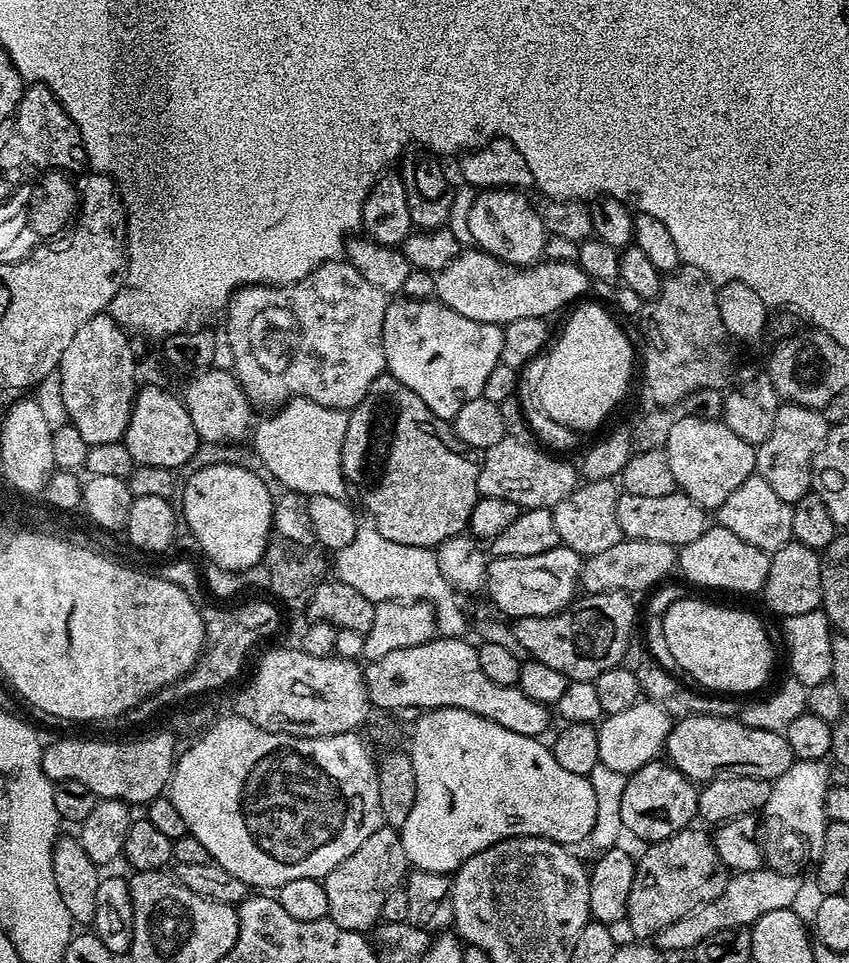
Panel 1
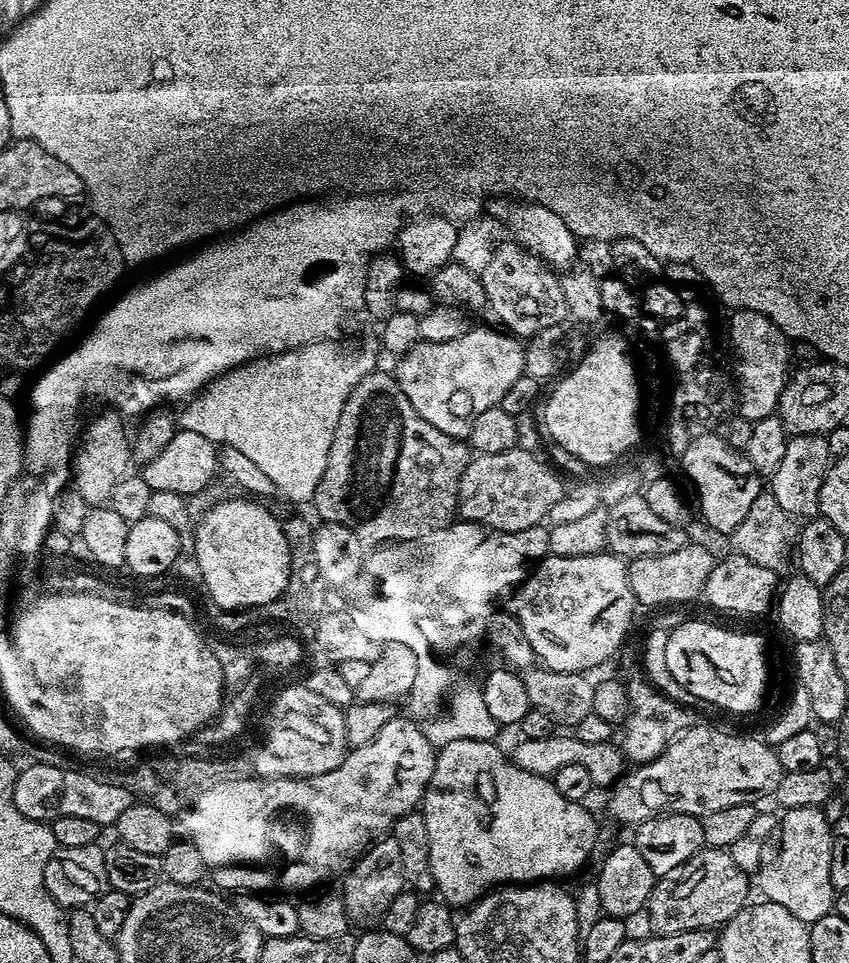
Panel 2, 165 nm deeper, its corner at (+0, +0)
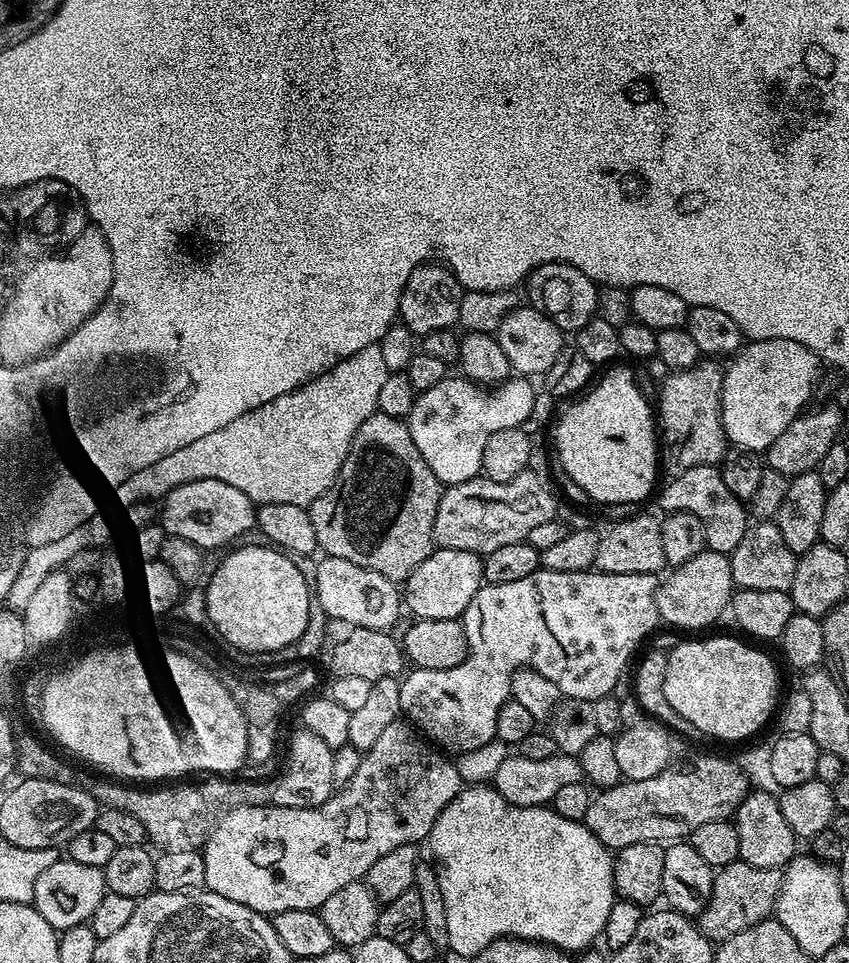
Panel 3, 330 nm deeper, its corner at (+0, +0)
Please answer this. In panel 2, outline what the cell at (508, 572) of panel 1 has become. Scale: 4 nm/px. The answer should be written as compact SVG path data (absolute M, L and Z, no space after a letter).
M605 550L586 558L562 558L547 555L527 573L525 580L516 584L508 596L506 607L522 626L524 636L536 651L543 667L560 672L591 673L591 668L610 661L625 647L628 627L632 624L632 611L638 608L635 594L628 583L628 569L619 556Z

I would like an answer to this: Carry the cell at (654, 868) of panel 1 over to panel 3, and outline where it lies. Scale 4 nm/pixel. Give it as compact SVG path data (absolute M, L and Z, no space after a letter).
M742 859L719 869L710 902L698 917L701 934L713 942L723 942L769 919L776 906L783 876L781 869L750 866Z

